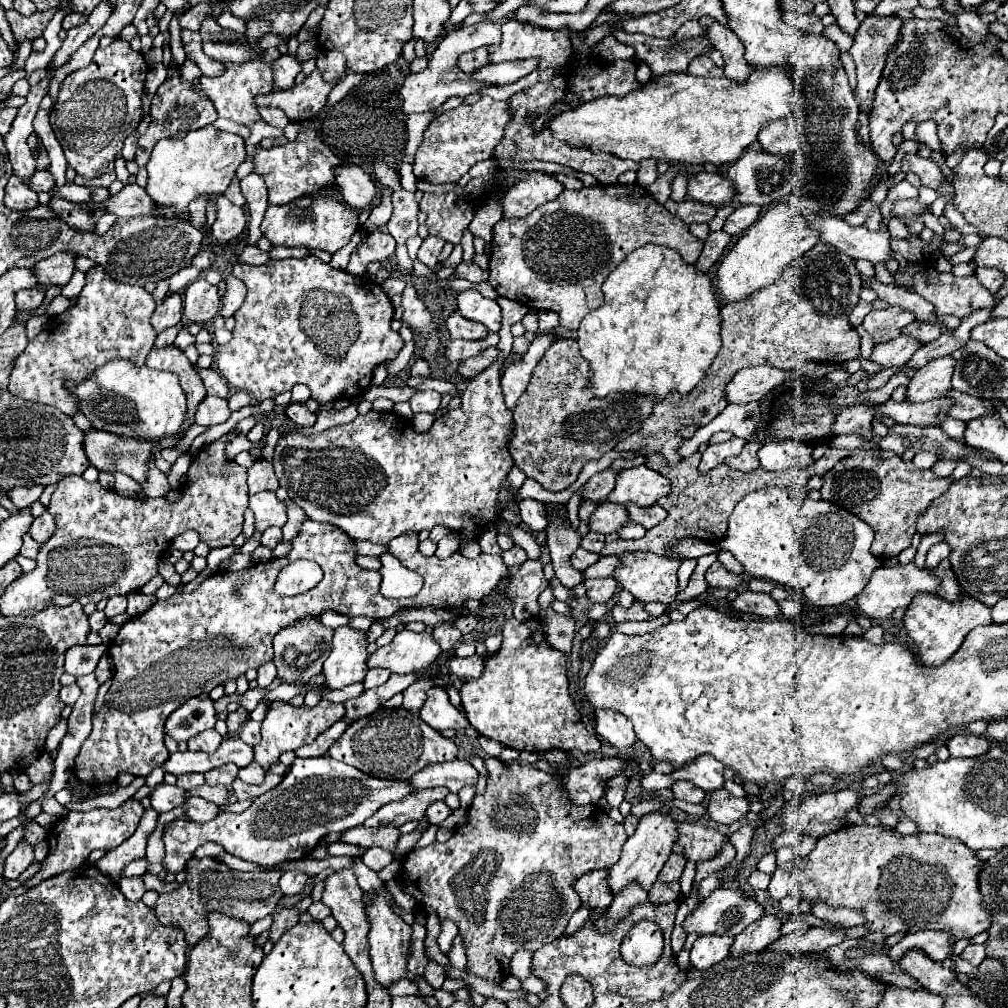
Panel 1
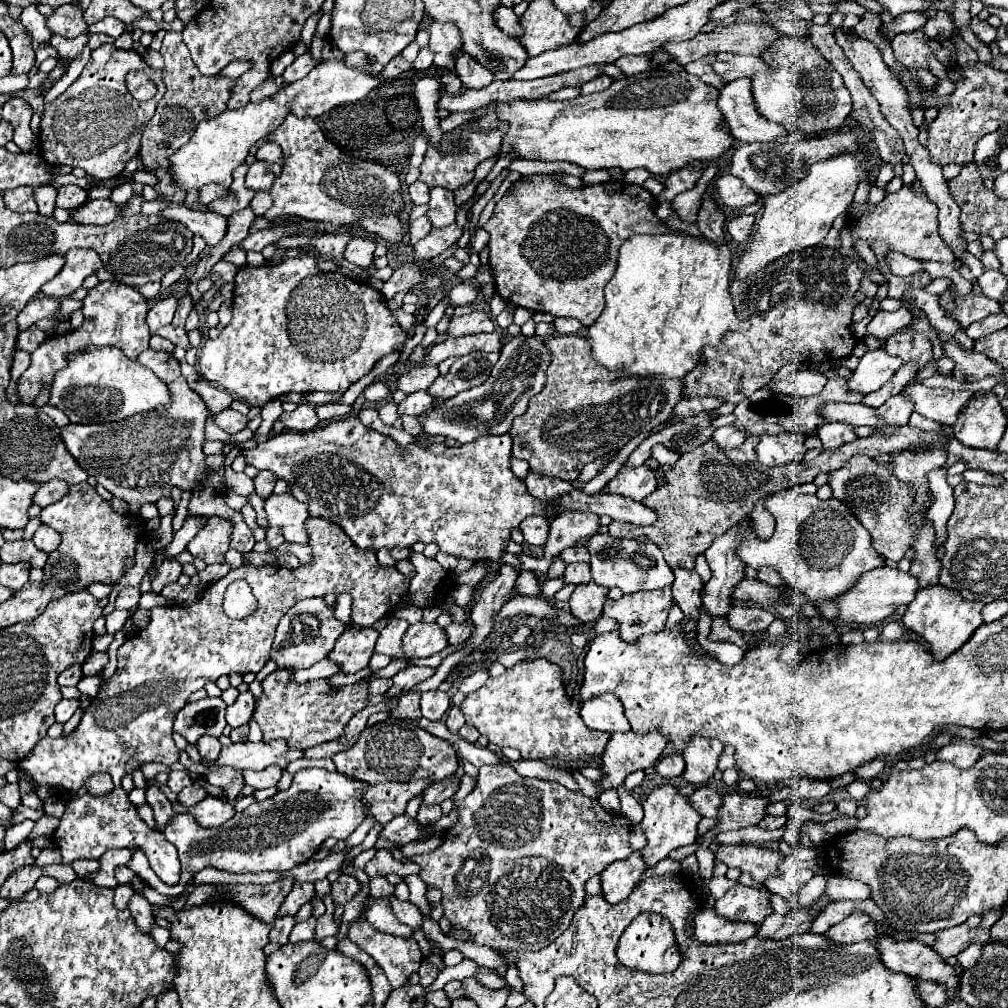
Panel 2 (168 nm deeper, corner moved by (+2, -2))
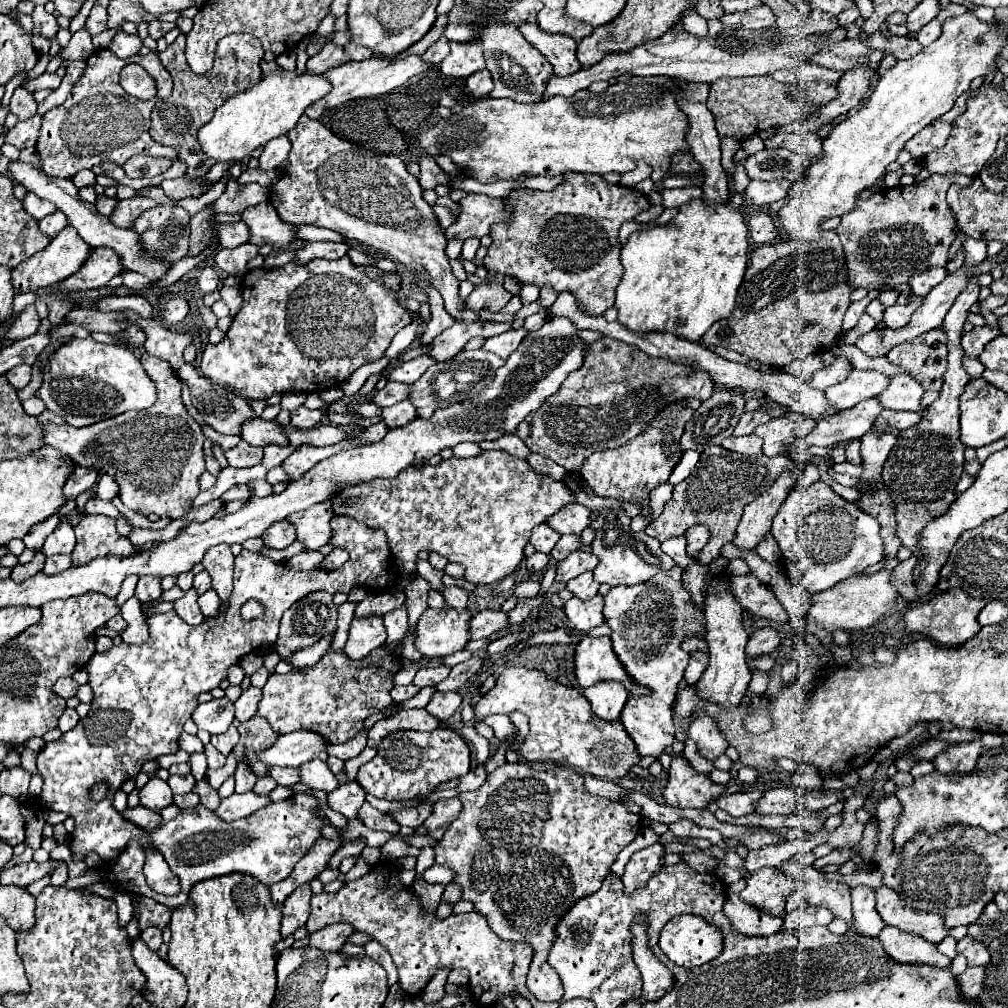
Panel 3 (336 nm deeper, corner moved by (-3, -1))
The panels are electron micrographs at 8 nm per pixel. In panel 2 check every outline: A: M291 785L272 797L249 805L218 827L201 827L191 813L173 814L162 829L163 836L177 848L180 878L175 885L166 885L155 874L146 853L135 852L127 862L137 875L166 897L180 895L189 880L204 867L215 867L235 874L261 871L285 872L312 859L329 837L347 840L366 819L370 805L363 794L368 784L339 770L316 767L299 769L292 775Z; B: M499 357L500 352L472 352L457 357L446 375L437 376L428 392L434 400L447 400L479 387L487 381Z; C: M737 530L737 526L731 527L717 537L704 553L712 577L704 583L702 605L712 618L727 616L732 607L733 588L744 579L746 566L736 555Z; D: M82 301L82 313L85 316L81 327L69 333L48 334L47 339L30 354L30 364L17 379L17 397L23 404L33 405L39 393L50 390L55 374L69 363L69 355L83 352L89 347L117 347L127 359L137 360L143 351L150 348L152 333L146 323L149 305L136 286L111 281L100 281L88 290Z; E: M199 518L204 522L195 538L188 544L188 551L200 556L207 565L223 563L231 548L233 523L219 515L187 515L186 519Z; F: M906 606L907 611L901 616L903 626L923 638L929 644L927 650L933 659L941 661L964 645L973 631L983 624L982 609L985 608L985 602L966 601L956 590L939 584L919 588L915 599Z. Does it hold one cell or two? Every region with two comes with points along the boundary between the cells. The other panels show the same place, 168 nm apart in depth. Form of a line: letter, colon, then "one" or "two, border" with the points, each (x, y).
A: one
B: one
C: one
D: one
E: one
F: one

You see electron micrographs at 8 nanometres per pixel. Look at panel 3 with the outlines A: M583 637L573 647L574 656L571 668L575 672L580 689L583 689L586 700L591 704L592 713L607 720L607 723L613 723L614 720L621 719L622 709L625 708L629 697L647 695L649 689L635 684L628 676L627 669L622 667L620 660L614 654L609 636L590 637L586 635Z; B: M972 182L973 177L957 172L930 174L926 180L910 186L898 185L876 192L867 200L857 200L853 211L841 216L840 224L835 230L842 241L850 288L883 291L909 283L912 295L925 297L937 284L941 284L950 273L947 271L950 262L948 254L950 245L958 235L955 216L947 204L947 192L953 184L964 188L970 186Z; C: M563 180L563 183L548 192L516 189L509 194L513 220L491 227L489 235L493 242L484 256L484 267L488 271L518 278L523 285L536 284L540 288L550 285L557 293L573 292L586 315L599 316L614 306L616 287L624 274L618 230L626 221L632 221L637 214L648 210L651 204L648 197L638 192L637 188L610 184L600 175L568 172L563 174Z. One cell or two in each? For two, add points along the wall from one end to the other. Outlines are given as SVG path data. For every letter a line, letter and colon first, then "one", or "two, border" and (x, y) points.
A: two, border (583, 689), (601, 679), (614, 679), (625, 687), (629, 696)
B: two, border (946, 269), (939, 266), (927, 268), (924, 271), (916, 272), (908, 280), (909, 282)
C: one

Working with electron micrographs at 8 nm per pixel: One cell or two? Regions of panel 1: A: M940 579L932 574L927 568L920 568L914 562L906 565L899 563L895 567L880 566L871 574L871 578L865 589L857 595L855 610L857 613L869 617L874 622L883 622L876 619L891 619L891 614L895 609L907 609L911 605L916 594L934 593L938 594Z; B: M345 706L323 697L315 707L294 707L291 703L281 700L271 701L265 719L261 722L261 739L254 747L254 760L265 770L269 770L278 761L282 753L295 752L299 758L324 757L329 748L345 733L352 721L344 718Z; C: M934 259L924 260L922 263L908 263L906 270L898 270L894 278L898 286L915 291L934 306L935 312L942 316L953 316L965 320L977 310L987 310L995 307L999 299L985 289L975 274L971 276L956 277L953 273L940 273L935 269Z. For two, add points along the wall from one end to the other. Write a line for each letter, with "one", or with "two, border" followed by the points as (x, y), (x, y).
A: one
B: two, border (343, 718), (327, 728), (313, 742), (302, 744), (293, 751)
C: one

